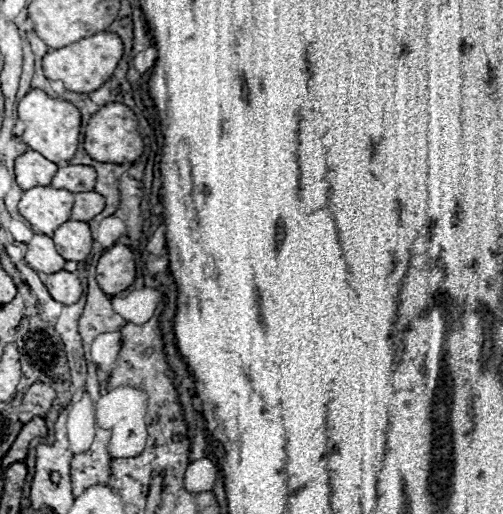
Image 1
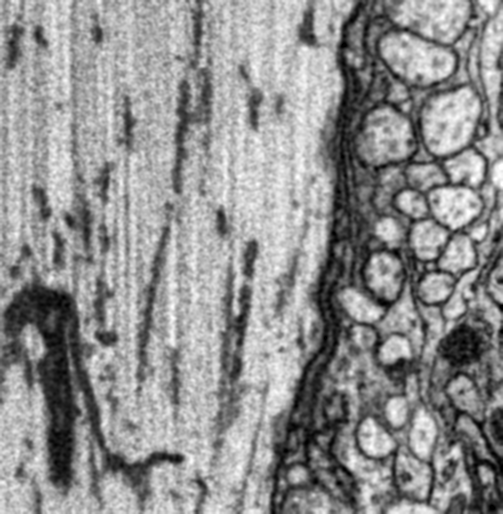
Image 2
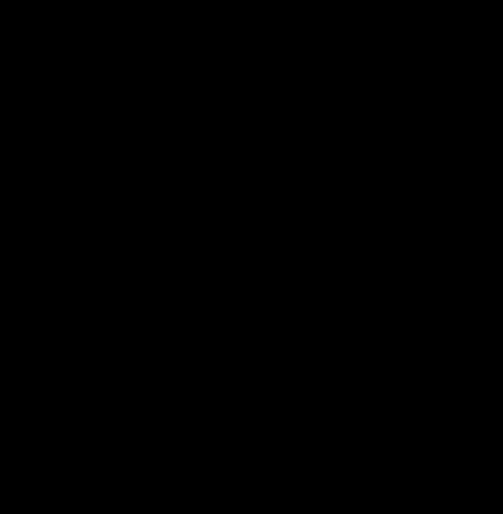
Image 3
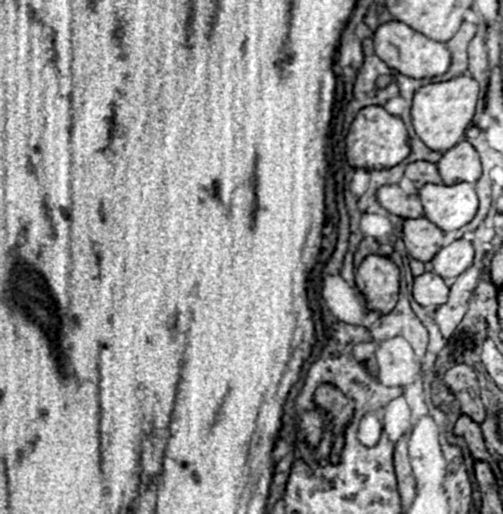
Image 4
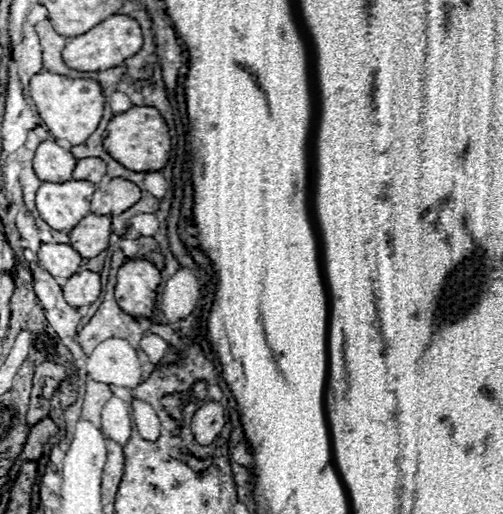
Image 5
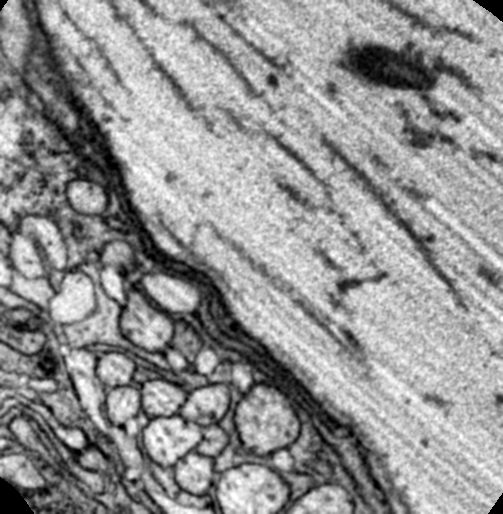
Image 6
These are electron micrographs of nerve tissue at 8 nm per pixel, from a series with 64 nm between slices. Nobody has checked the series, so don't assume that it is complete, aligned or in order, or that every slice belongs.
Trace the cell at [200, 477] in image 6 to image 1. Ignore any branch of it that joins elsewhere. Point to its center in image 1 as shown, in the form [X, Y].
[31, 171]

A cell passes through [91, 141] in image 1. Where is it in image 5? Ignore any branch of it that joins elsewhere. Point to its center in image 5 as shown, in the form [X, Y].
[137, 140]

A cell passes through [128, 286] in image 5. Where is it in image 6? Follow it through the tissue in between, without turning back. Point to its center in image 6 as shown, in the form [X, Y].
[147, 328]

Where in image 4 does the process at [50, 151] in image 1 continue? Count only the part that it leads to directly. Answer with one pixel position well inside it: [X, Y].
[441, 112]

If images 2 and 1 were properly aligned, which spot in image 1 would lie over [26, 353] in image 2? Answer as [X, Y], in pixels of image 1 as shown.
[476, 353]

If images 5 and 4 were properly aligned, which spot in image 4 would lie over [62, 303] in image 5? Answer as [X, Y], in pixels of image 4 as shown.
[447, 304]

